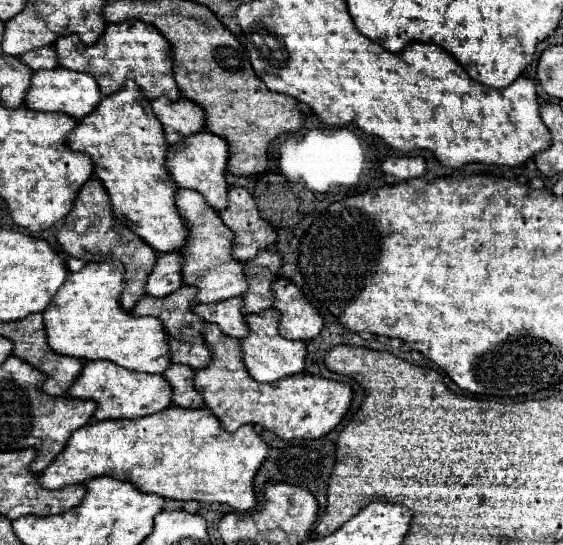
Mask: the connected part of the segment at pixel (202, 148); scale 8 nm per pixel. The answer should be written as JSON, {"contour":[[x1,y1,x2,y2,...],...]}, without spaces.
{"contour":[[202,131,186,141,172,145,168,153,168,169,178,183,178,187,184,189,194,189,204,195,210,207,216,211,222,211,228,205,228,181,226,181,226,169,228,169,228,141,224,137,218,137,214,133]]}

